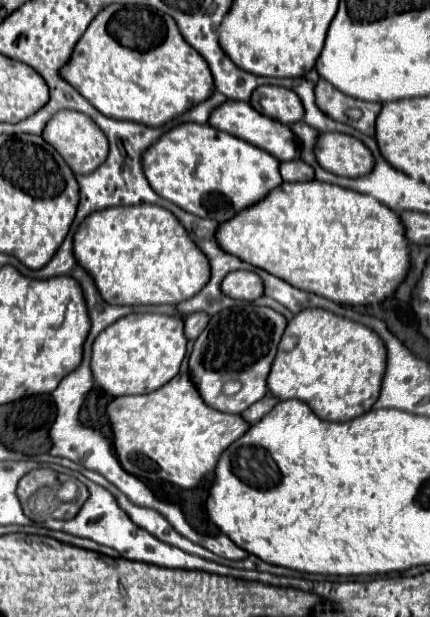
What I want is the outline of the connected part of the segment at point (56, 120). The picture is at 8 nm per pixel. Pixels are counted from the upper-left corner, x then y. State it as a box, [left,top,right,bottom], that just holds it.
[42,110,108,174]

